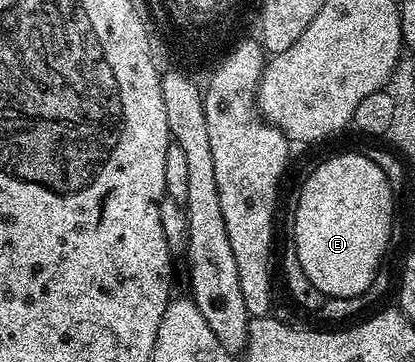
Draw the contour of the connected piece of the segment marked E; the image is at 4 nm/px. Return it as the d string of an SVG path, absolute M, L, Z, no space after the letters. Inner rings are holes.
M365 152L338 153L307 175L294 209L292 252L327 298L359 296L372 283L390 245L394 197L384 171Z

